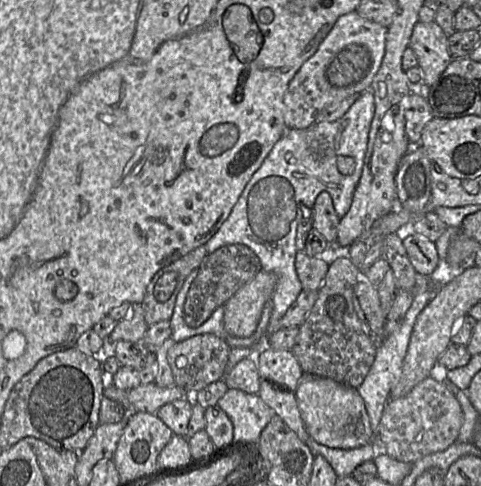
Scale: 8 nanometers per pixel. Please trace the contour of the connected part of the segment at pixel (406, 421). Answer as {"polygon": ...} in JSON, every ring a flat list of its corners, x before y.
{"polygon":[[428,377,406,396,387,401,377,429,377,448,396,461,414,463,451,446,458,439,462,424,463,413,455,396,443,383]]}

